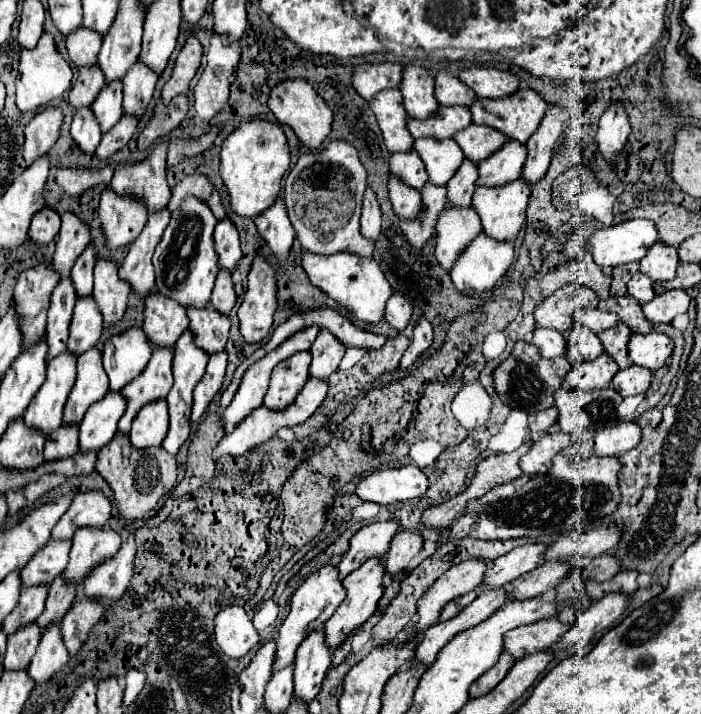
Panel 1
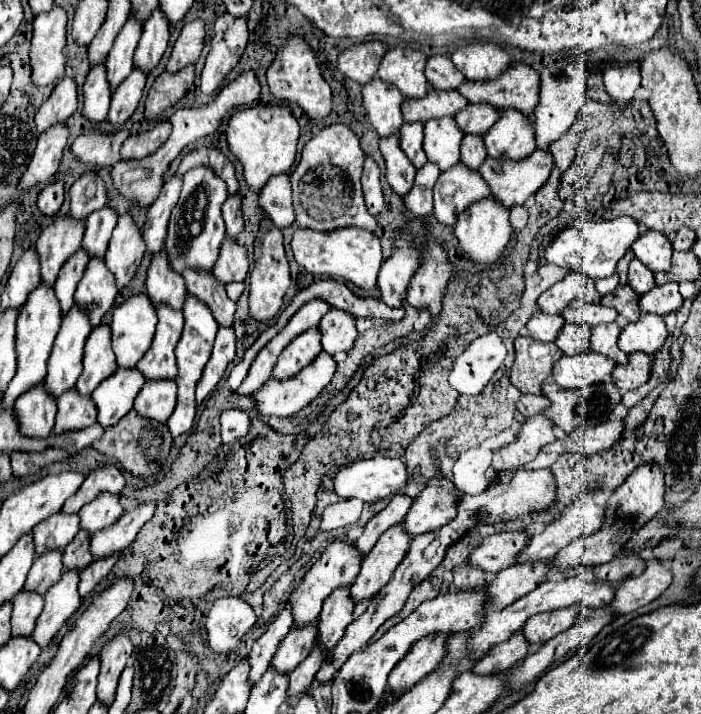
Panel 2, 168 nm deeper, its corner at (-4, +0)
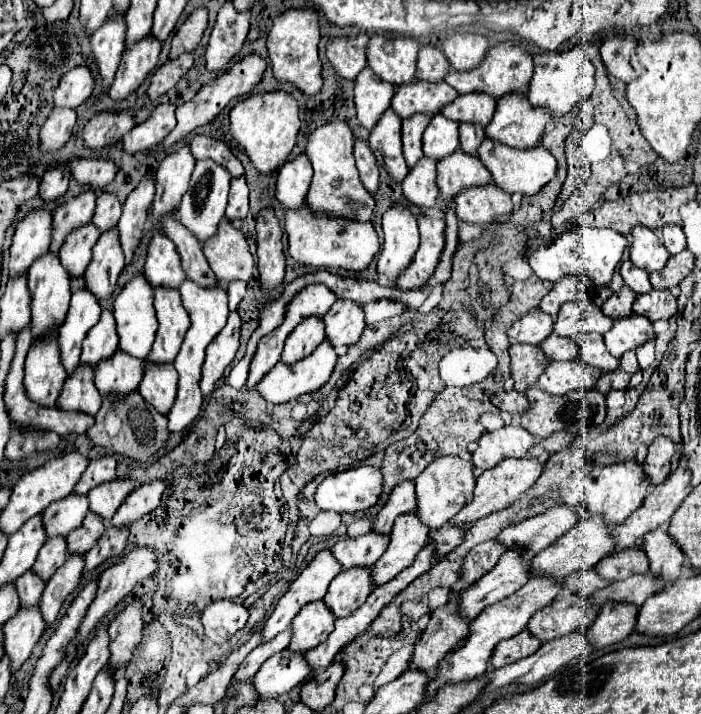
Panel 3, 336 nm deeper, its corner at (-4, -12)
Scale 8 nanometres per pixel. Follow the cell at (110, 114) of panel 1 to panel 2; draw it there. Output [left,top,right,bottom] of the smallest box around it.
[106,18,142,92]

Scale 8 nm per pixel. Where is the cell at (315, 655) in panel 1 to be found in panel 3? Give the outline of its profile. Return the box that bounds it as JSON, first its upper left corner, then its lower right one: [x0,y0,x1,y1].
[324,568,374,618]

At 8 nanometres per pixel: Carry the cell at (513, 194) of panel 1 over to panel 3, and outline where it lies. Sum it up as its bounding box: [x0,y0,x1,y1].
[478,138,556,194]

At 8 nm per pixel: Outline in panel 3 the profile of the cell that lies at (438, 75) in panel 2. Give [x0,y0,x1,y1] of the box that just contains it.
[416,44,448,82]

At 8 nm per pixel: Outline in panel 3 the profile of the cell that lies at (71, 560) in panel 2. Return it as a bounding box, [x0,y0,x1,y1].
[66,512,104,554]

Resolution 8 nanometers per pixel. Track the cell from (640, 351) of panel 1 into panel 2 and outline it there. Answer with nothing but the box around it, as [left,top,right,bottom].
[618,314,668,356]

